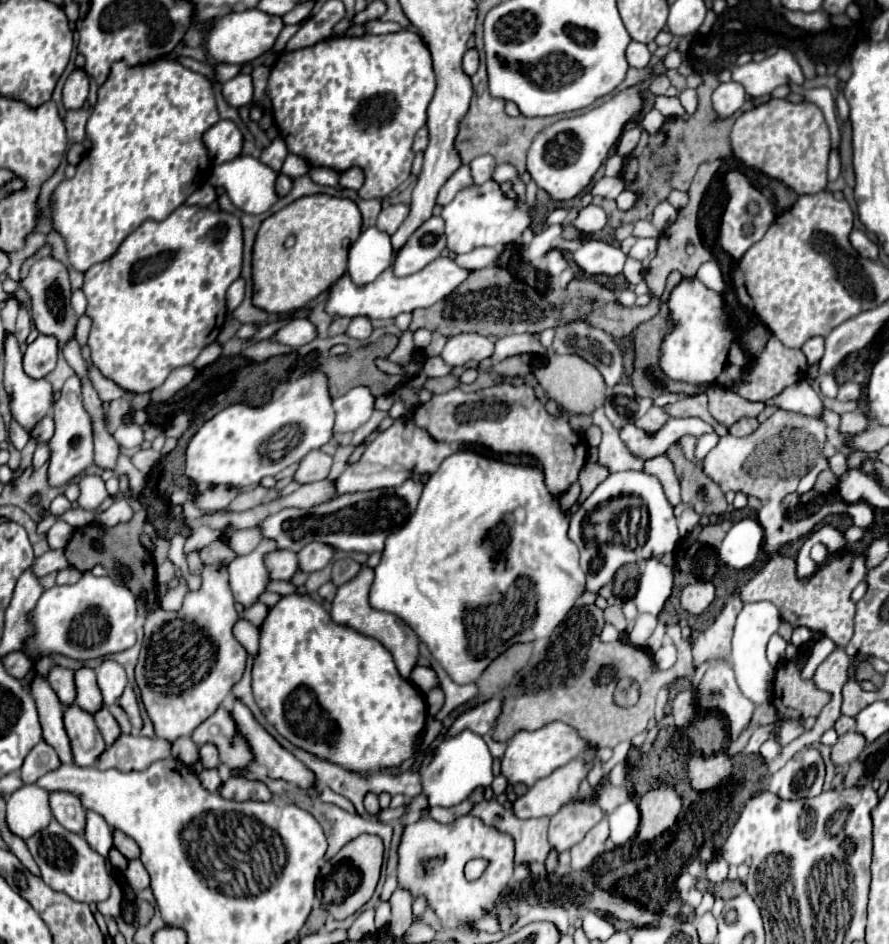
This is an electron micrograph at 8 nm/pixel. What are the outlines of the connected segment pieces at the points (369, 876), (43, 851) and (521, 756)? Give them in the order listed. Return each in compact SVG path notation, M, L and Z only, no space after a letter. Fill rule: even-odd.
M361 834L361 836L357 836L357 838L355 838L355 840L351 840L351 842L347 842L347 844L345 844L345 846L343 846L343 848L341 848L341 850L339 850L339 852L337 852L337 856L335 856L335 858L333 858L333 860L331 860L331 862L329 862L329 864L327 864L327 866L330 866L329 869L324 869L324 867L322 868L322 870L320 872L320 876L325 876L325 878L329 877L331 875L331 872L333 872L333 866L335 866L335 864L339 864L339 862L341 862L341 860L351 860L351 864L353 864L353 866L357 866L357 868L359 868L359 870L361 870L361 872L363 872L363 882L361 882L361 886L359 886L359 888L357 888L357 890L355 890L355 892L353 892L353 894L349 894L349 896L347 896L347 898L345 898L345 900L343 900L343 902L339 902L339 904L337 904L337 902L331 902L331 904L326 904L324 897L323 897L323 892L322 892L324 877L321 877L317 880L317 883L316 883L317 893L320 894L322 903L323 904L325 903L325 906L327 908L327 914L329 914L329 916L333 916L333 918L335 918L335 920L345 920L345 918L349 918L349 916L351 916L351 914L355 914L355 912L357 912L357 910L359 910L359 908L361 908L361 906L365 906L365 904L367 904L367 902L369 902L369 900L371 900L371 896L373 896L376 886L380 879L381 864L383 864L383 842L381 842L381 838L379 838L379 836L373 836L373 834Z
M51 820L51 824L31 836L27 840L27 846L41 870L41 878L47 886L51 886L57 892L65 892L69 898L77 902L103 902L109 896L109 886L111 886L111 876L109 876L109 866L99 852L95 852L87 840L79 834L73 834L65 830L57 820Z
M551 722L539 730L533 730L533 732L529 732L529 730L517 732L507 742L507 750L505 750L503 760L501 760L501 774L507 778L507 782L511 786L525 784L527 788L531 788L537 780L547 778L553 770L561 768L563 764L571 762L573 758L577 758L589 750L591 750L591 744L587 740L583 740L569 724Z

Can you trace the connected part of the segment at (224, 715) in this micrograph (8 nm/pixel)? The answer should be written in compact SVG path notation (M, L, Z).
M219 706L213 716L209 716L203 724L195 728L191 740L197 746L215 744L219 750L219 762L229 766L231 770L247 770L253 760L247 738L237 732L237 724L231 712L223 706Z

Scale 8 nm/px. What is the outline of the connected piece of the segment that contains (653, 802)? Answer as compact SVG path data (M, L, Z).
M653 788L641 798L639 812L641 824L637 838L639 842L651 842L675 826L681 812L681 798L673 788Z

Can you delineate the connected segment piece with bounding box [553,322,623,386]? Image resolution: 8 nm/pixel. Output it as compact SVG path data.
M573 322L555 330L553 350L557 354L577 354L593 364L607 386L615 386L623 380L621 350L609 332L591 328L585 322Z

